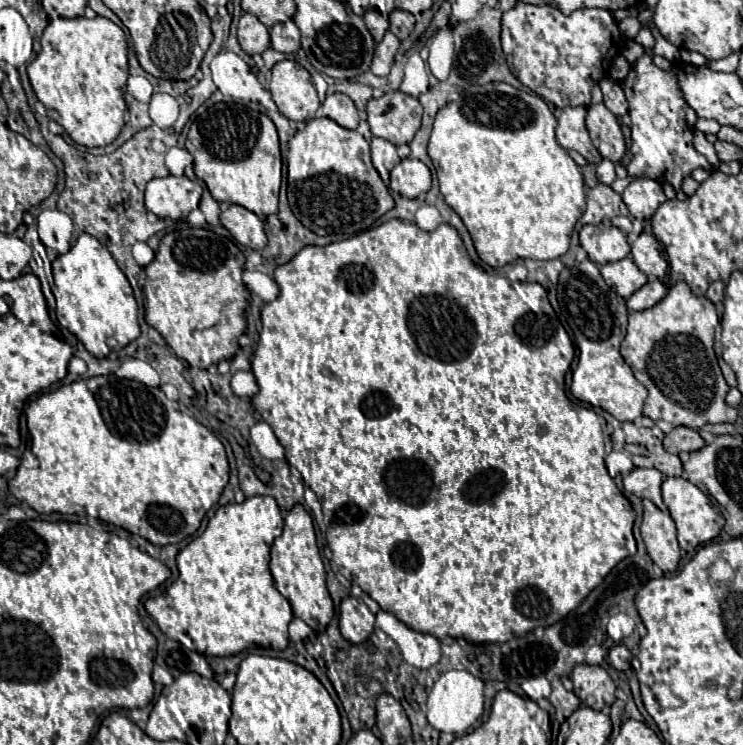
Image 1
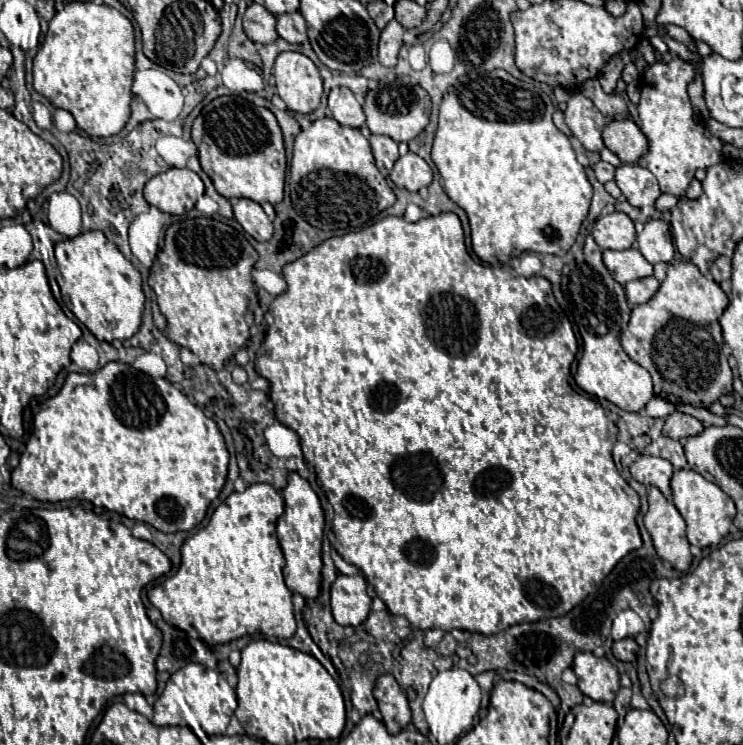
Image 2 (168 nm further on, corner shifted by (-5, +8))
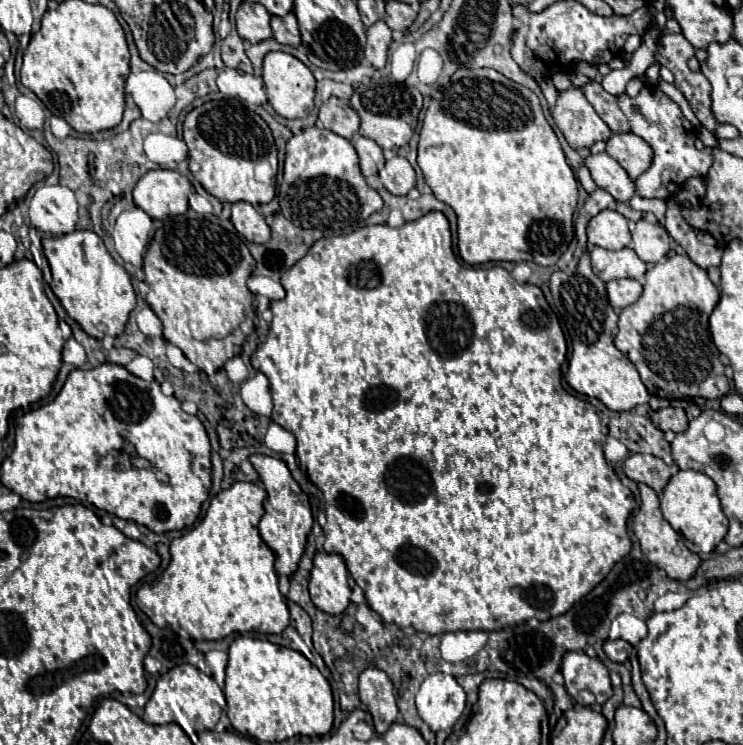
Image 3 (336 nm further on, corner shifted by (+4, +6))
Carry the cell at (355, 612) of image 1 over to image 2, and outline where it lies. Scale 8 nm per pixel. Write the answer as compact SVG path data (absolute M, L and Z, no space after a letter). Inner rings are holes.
M338 572L330 588L330 606L334 620L342 626L358 626L370 612L370 596L366 580L360 574L346 576Z

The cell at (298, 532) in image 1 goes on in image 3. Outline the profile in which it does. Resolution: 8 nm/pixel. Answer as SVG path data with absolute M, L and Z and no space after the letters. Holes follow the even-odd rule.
M255 456L251 458L255 462L255 470L259 470L261 482L265 484L267 490L267 502L265 502L265 514L259 522L259 532L265 544L273 550L275 554L275 570L279 576L291 576L305 552L307 536L313 526L313 514L309 506L307 494L299 488L299 484L293 480L287 464L279 458L269 458L269 456Z

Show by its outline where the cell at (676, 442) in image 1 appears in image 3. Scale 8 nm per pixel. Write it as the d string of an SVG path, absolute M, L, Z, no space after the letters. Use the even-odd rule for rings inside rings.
M675 406L661 408L661 410L653 412L651 420L663 432L669 432L669 430L671 432L683 432L689 426L689 418L687 418L685 410L683 408L675 408Z

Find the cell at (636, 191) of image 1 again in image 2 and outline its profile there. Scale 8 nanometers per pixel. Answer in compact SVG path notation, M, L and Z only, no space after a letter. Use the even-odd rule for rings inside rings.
M638 164L618 166L614 180L616 180L618 188L622 190L622 194L626 196L626 200L636 208L654 206L656 198L660 196L656 176Z

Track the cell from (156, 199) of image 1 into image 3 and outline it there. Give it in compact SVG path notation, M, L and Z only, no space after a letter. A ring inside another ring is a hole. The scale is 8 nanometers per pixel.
M149 170L139 178L133 190L135 204L145 210L153 220L185 214L189 204L191 182L177 170Z

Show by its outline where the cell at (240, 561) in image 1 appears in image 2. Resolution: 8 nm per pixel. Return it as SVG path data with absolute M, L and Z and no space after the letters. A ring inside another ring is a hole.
M250 484L244 492L232 492L212 514L210 522L198 530L194 536L190 536L184 544L182 544L182 564L180 564L180 570L166 578L162 584L154 586L148 590L148 600L160 610L162 618L170 624L170 626L176 626L176 628L184 631L189 638L204 640L208 646L214 646L214 644L224 644L224 642L232 642L240 636L268 636L268 638L290 638L292 634L296 632L297 624L295 619L294 610L292 610L292 592L286 588L284 584L284 578L282 578L282 568L284 568L284 556L282 556L282 548L278 544L278 538L276 538L276 520L282 516L284 512L284 500L280 496L280 492L276 492L272 486L268 484Z

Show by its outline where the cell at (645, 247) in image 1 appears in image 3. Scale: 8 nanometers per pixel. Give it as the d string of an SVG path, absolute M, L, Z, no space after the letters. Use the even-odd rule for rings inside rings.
M641 218L637 222L637 228L633 232L633 244L631 248L643 262L657 264L661 262L669 252L669 234L663 226L657 222L649 222Z

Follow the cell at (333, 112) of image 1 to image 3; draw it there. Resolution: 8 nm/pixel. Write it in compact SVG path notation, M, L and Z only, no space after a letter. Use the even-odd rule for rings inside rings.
M331 96L329 100L325 100L321 104L319 120L327 130L331 130L343 138L351 138L359 130L357 112L347 102L343 102L335 96Z

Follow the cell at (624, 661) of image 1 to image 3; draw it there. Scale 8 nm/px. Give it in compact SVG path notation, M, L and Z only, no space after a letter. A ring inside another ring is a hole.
M607 640L603 644L603 652L613 662L625 662L629 658L631 650L633 650L633 646L629 642L623 642L623 640Z

